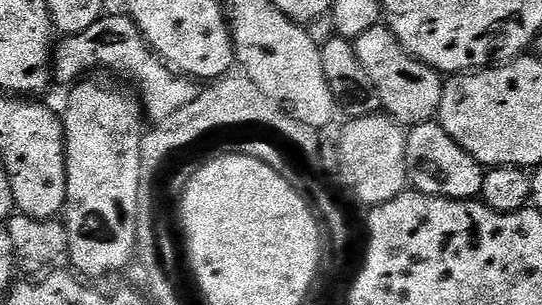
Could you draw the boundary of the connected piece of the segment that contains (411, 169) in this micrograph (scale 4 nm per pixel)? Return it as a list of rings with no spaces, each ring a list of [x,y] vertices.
[[[439,123],[417,124],[407,132],[407,179],[414,191],[450,200],[473,200],[482,197],[484,175],[484,165],[453,142]]]

